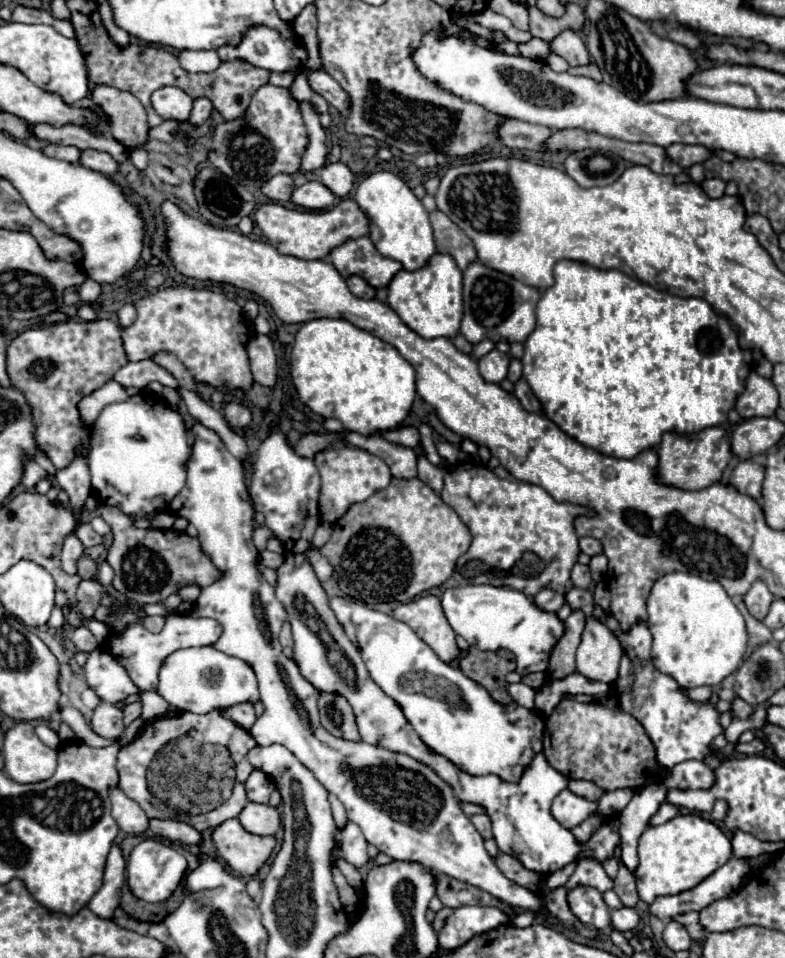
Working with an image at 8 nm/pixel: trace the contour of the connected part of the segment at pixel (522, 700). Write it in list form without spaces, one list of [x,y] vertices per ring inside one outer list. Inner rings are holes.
[[[518,682],[518,684],[508,684],[508,694],[512,696],[512,700],[516,702],[516,704],[520,704],[520,706],[524,706],[524,708],[528,708],[528,710],[532,710],[534,708],[534,690],[530,688],[530,686],[526,686],[526,684],[522,684],[522,682]]]

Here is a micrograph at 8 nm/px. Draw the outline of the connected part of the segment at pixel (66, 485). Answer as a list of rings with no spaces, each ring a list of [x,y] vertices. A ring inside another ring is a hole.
[[[80,446],[76,448],[76,456],[72,458],[72,462],[66,468],[56,470],[54,478],[56,478],[58,486],[68,492],[70,506],[72,506],[74,514],[78,516],[84,508],[84,500],[92,492],[90,472],[88,472],[88,458],[84,456],[84,450]]]

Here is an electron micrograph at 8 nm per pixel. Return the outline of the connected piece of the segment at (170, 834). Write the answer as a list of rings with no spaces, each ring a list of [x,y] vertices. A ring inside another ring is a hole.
[[[150,818],[148,826],[148,836],[160,836],[170,842],[182,842],[182,844],[198,844],[200,842],[200,832],[196,832],[190,824],[178,822],[178,820],[160,820],[160,818]]]

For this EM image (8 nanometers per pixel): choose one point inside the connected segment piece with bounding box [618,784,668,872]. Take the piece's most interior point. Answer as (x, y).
(635, 818)

